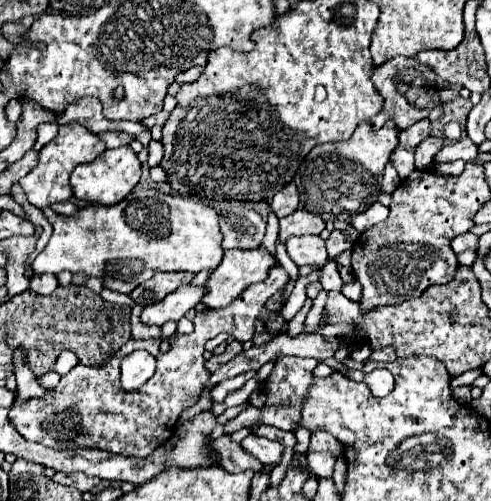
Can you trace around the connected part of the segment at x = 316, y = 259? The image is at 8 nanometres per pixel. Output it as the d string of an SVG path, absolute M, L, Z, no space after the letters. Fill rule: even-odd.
M303 235L303 237L289 237L287 253L297 265L325 265L327 251L325 241L319 235Z

